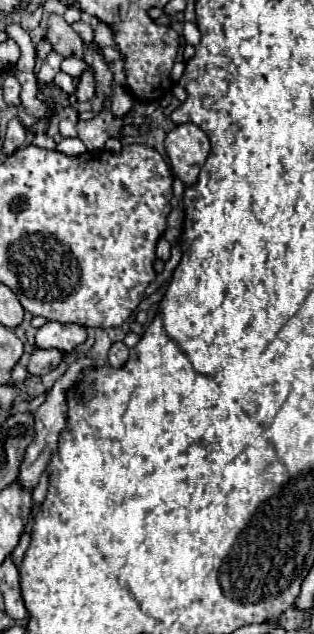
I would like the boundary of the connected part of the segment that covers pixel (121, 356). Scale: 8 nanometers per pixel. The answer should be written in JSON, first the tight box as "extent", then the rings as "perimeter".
{"extent":[108,341,130,367],"perimeter":[[[122,341],[112,343],[112,347],[110,347],[110,351],[108,351],[110,365],[112,365],[112,367],[120,367],[120,365],[124,365],[124,363],[128,361],[128,351],[130,351],[130,349],[128,349]]]}

